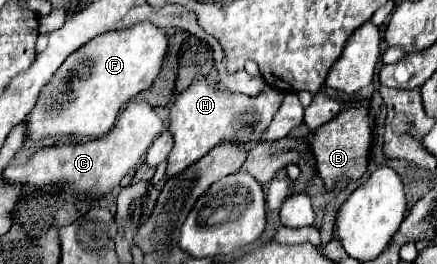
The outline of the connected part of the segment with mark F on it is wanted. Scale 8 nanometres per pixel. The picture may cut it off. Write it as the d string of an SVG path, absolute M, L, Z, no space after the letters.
M136 23L126 31L106 31L82 45L54 73L42 89L34 111L26 117L28 139L44 141L64 135L102 137L118 117L118 111L140 91L152 87L168 49L168 37L154 23Z

